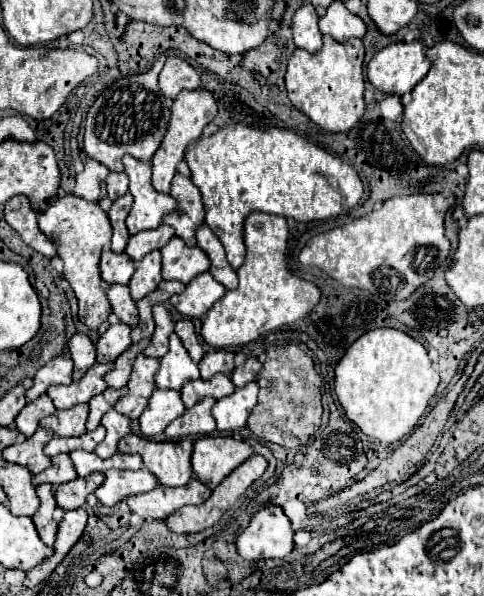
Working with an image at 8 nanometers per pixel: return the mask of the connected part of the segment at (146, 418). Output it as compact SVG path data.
M156 389L148 399L148 407L140 415L140 431L144 437L154 437L164 433L166 425L184 413L184 403L178 391Z

